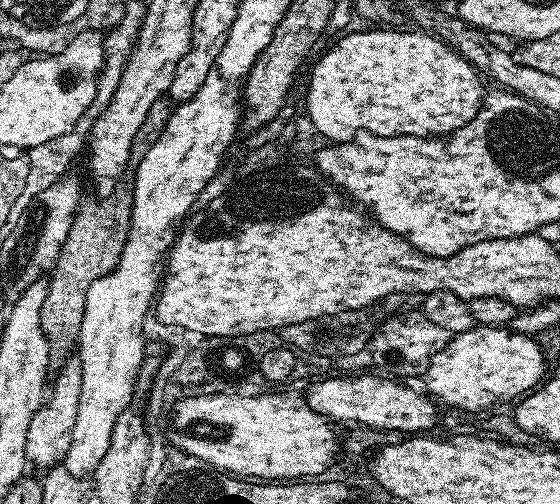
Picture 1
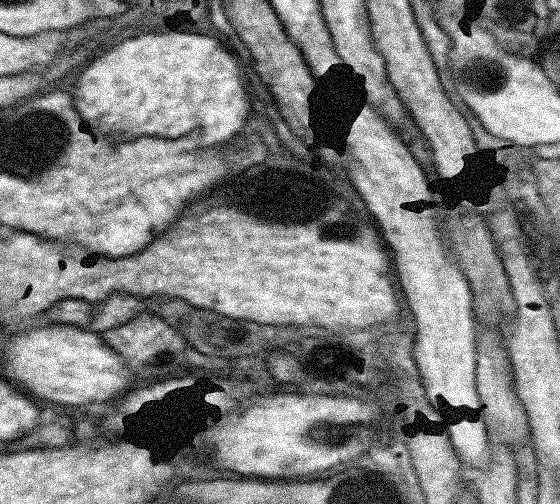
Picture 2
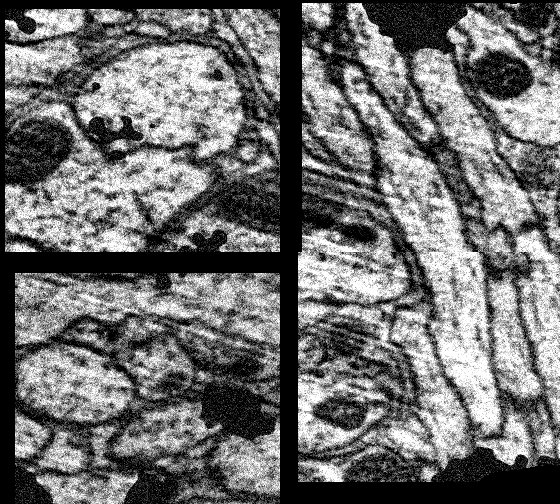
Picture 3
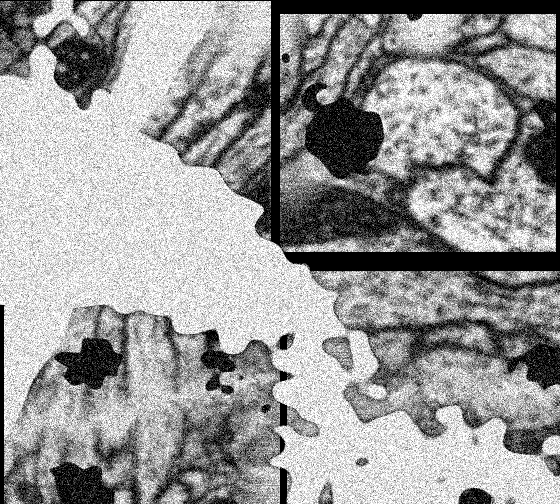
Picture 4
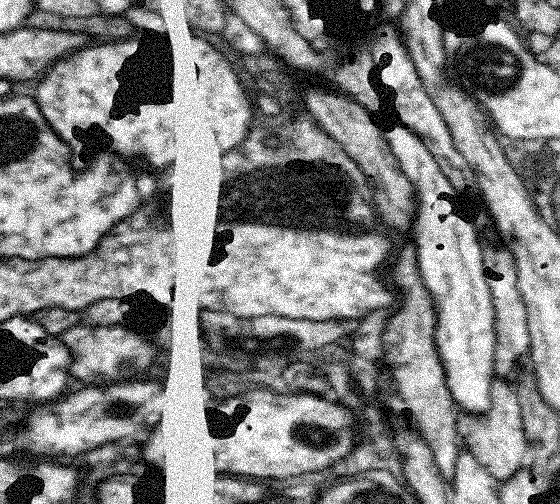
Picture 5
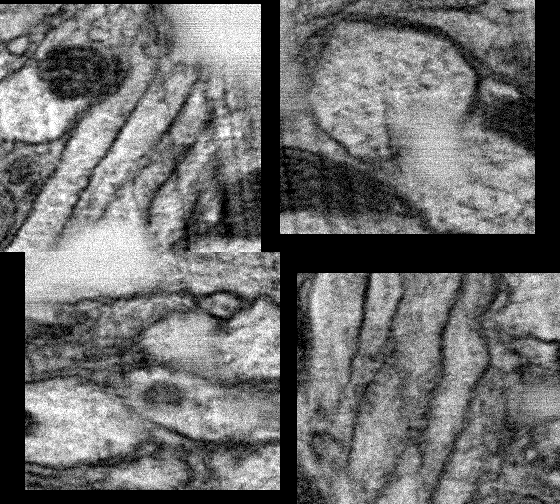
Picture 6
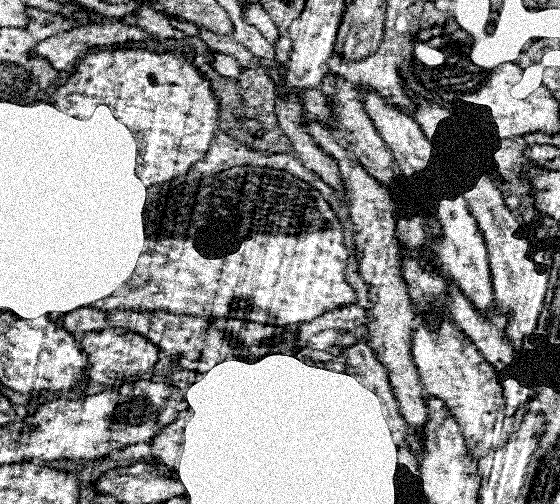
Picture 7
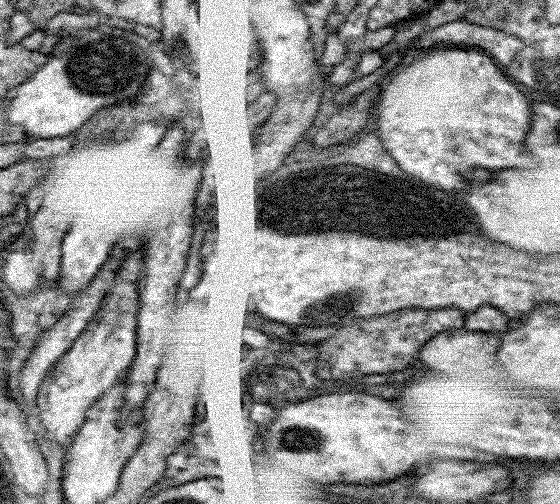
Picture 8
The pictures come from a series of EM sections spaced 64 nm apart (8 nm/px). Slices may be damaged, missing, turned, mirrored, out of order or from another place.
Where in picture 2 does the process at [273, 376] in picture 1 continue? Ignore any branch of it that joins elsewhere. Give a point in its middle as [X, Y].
[284, 367]

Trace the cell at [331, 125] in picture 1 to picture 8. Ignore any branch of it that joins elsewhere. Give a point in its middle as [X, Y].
[448, 121]

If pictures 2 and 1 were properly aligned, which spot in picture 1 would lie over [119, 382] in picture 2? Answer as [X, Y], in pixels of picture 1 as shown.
[440, 382]

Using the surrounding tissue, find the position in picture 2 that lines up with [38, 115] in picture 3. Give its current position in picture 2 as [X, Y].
[34, 107]

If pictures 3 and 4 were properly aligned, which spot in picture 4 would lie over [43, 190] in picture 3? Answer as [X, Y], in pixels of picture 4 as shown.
[551, 205]

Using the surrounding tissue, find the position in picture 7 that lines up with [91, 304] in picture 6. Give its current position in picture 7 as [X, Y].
[212, 318]

